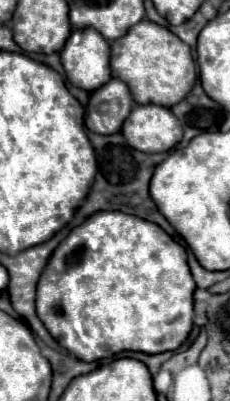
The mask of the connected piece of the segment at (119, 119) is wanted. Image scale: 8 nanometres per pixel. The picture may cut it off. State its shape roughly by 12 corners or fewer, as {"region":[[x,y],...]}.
{"region":[[119,78],[91,92],[85,126],[115,134],[133,98]]}

